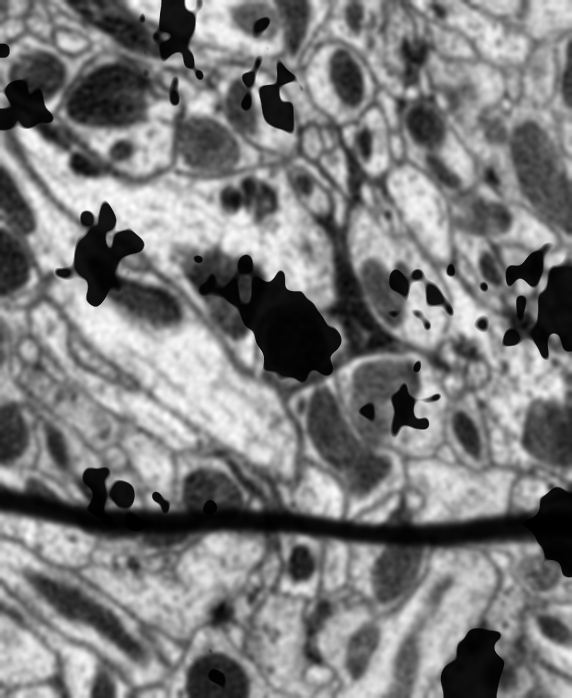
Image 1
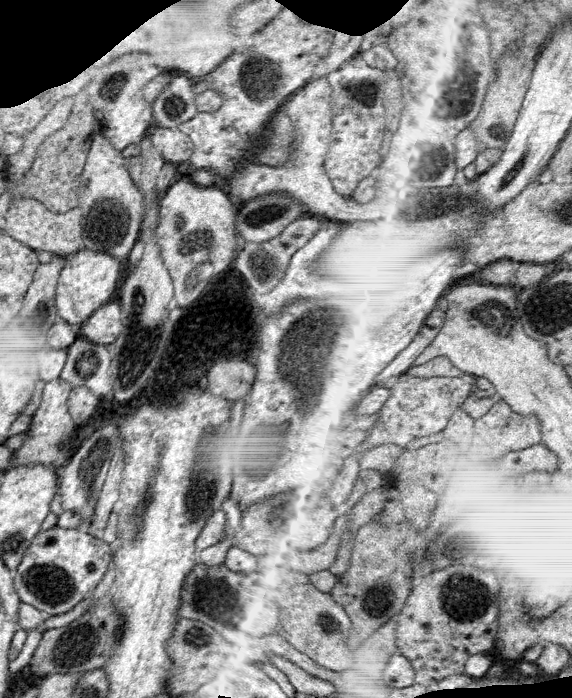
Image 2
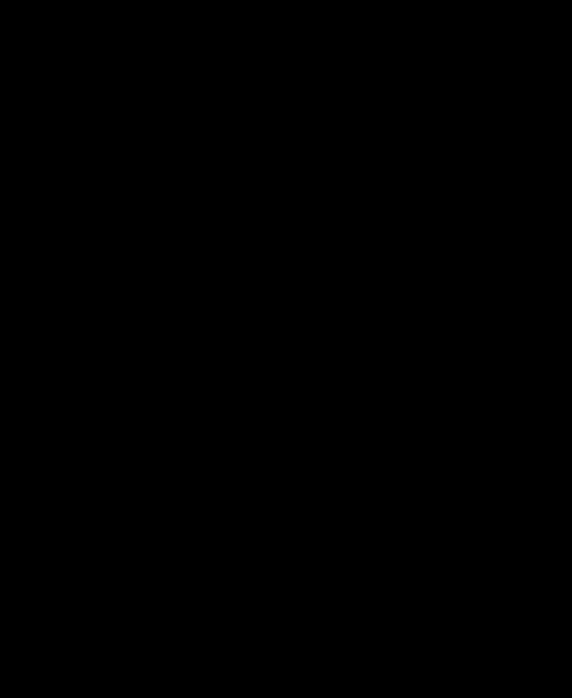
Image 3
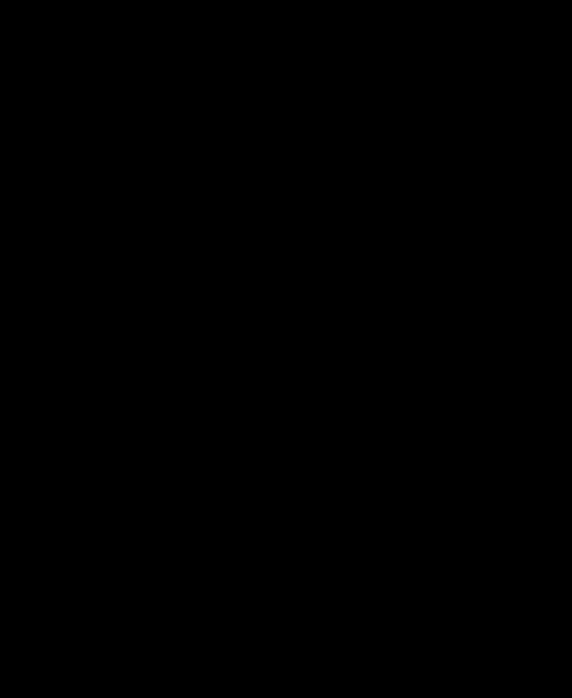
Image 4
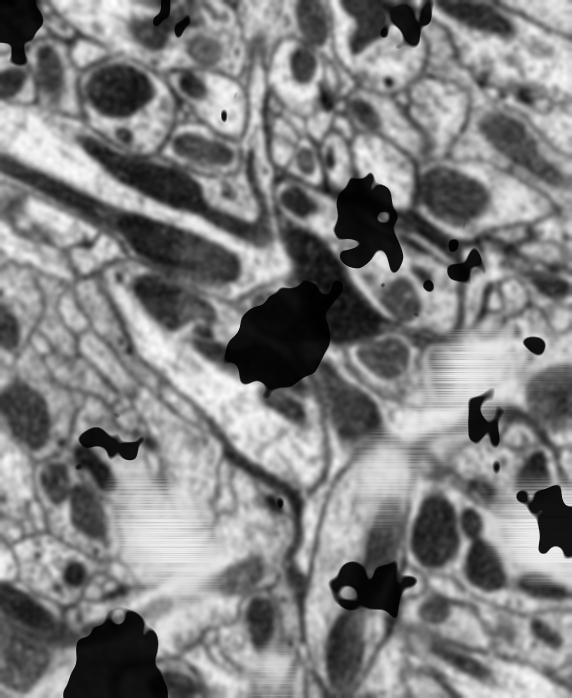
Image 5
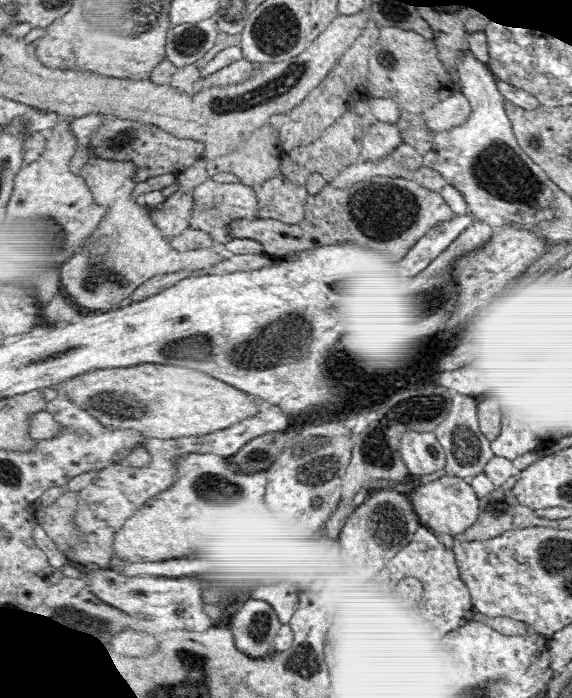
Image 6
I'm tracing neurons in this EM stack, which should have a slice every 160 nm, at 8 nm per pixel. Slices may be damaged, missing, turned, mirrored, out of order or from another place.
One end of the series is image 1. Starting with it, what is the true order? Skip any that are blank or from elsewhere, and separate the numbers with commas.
1, 5, 2, 6

